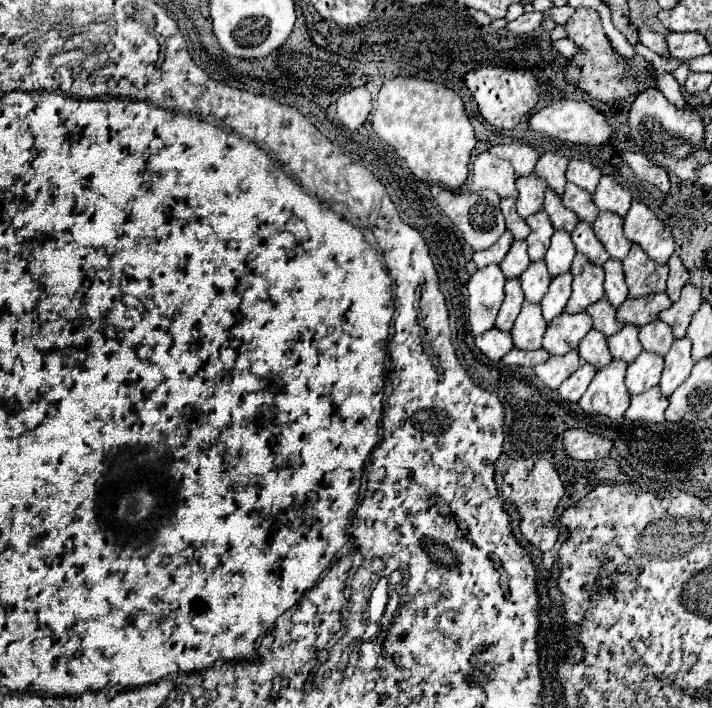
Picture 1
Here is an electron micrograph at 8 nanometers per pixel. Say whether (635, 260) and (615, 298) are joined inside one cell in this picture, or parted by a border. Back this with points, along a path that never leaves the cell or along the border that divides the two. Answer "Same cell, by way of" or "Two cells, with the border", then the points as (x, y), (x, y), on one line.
Two cells, with the border (622, 261), (625, 282), (627, 283), (629, 289), (628, 297)

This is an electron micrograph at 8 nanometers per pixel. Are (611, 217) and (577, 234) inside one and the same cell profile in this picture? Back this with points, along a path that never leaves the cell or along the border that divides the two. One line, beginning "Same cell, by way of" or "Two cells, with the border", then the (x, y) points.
Two cells, with the border (593, 225), (597, 238), (603, 243), (603, 246), (605, 246), (607, 252), (612, 257)

